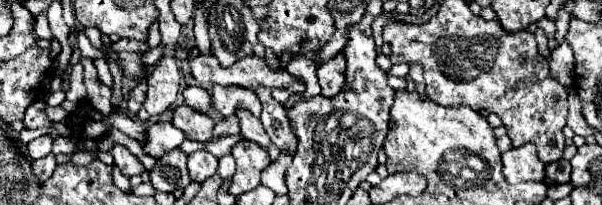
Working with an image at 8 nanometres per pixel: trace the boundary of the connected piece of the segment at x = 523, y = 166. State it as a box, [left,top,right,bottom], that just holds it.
[501,143,545,183]

